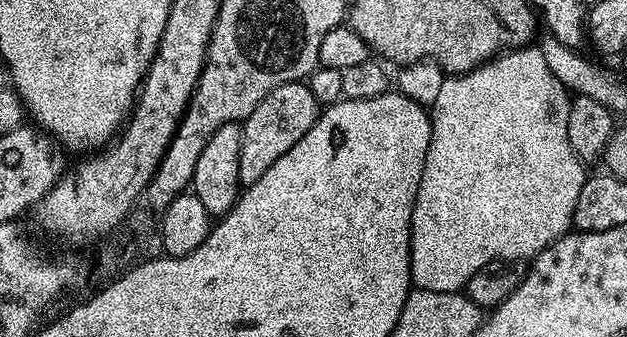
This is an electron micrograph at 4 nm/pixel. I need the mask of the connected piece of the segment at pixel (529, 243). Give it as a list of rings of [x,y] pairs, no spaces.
[[[534,45],[507,50],[471,72],[447,76],[444,84],[440,86],[436,103],[429,110],[432,139],[428,147],[428,155],[424,159],[424,171],[420,175],[416,203],[412,207],[410,280],[413,288],[437,293],[457,293],[465,290],[472,275],[476,275],[476,271],[480,271],[488,263],[493,261],[519,263],[518,261],[522,260],[525,262],[540,251],[544,251],[544,247],[548,247],[556,239],[571,232],[576,199],[580,199],[580,187],[584,187],[588,176],[587,166],[572,151],[572,143],[568,143],[568,111],[571,100],[571,94],[554,77],[543,53]]]

